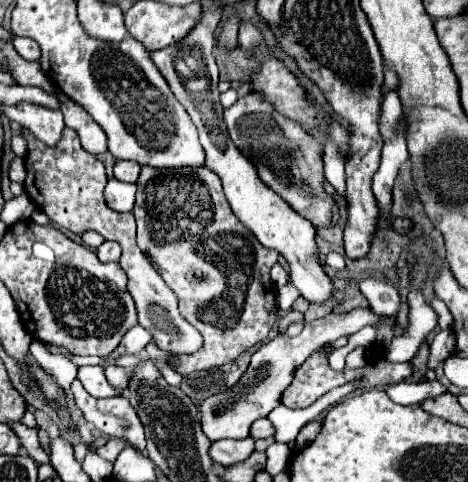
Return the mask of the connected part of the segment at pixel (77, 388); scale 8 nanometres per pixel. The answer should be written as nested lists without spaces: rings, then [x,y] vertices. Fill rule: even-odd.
[[[80,380],[72,382],[72,392],[76,398],[78,408],[84,412],[84,418],[94,424],[102,434],[114,436],[114,438],[124,438],[128,446],[136,448],[138,452],[146,452],[146,438],[144,438],[144,428],[142,422],[138,420],[134,408],[126,398],[94,398],[90,396]]]

